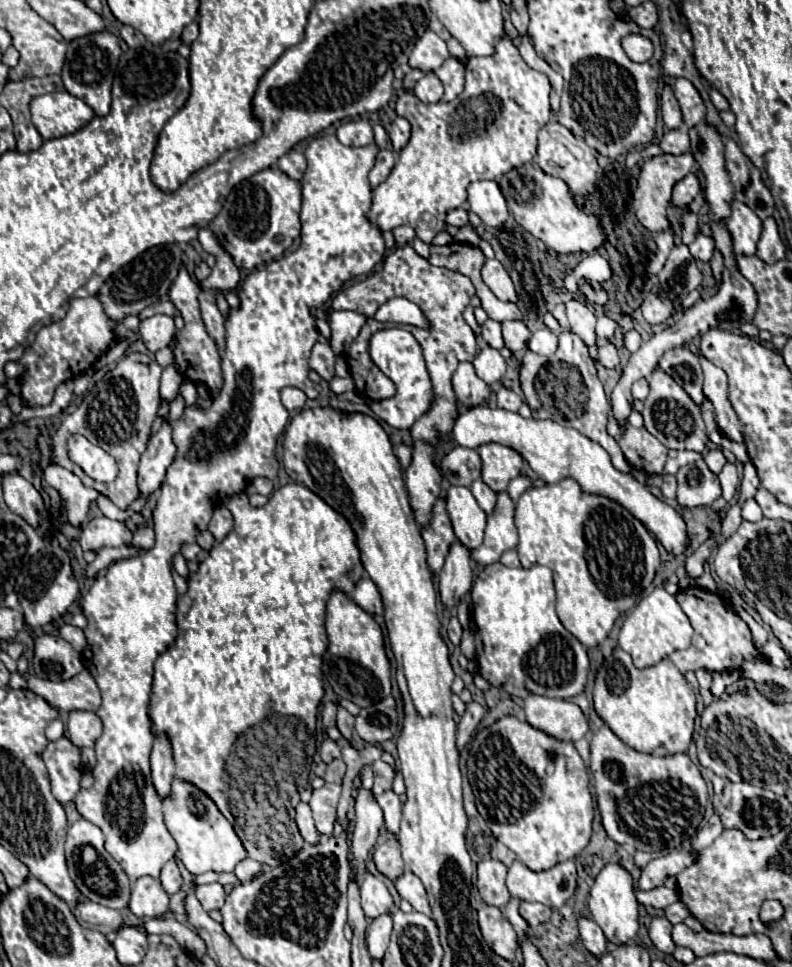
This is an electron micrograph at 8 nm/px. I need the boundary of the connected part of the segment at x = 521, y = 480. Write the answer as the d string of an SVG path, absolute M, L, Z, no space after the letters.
M516 477L516 479L510 481L506 493L510 495L510 499L518 499L518 497L520 497L528 487L532 487L532 485L542 485L542 481L540 481L540 479L538 479L538 481L532 481L532 479L528 479L528 477Z

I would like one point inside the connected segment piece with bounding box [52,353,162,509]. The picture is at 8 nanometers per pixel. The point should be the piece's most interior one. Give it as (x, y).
(117, 415)

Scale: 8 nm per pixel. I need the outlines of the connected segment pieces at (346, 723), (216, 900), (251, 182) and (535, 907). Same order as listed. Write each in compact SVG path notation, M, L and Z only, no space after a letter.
M338 707L338 721L336 721L336 725L338 725L338 729L340 729L342 737L346 737L346 741L352 741L354 717L352 717L346 709L342 709L342 707Z
M208 883L196 887L196 897L206 911L220 909L224 905L224 889L220 883Z
M264 169L230 191L210 229L240 269L254 269L256 265L278 259L300 235L300 203L302 187L298 181L280 169Z
M522 901L520 903L520 915L526 919L526 923L530 927L536 927L540 923L546 923L550 919L550 907L544 907L542 903L530 903L530 901Z

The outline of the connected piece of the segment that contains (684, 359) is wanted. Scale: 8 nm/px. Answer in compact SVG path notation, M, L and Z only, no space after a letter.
M686 345L666 351L662 361L658 361L658 369L670 375L694 399L694 403L702 401L702 367L698 355Z

